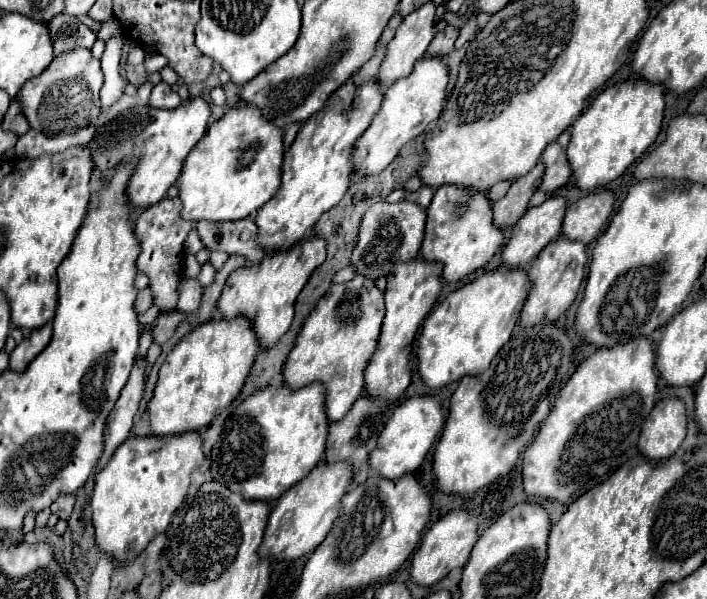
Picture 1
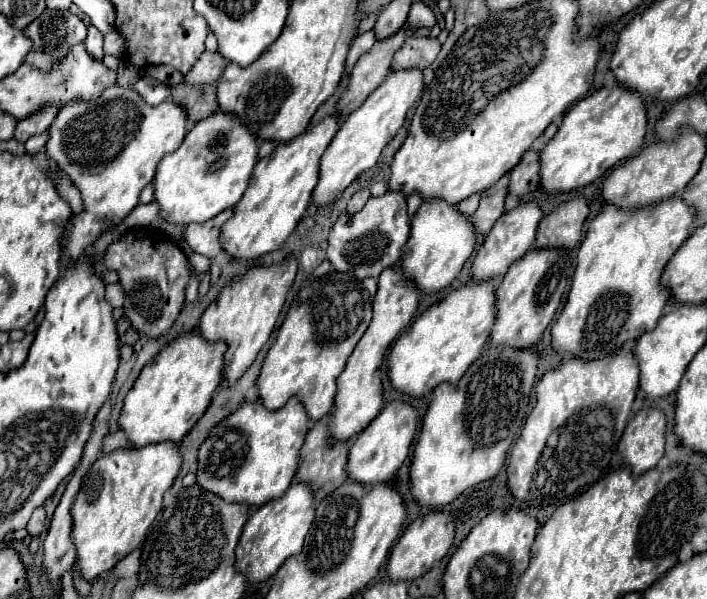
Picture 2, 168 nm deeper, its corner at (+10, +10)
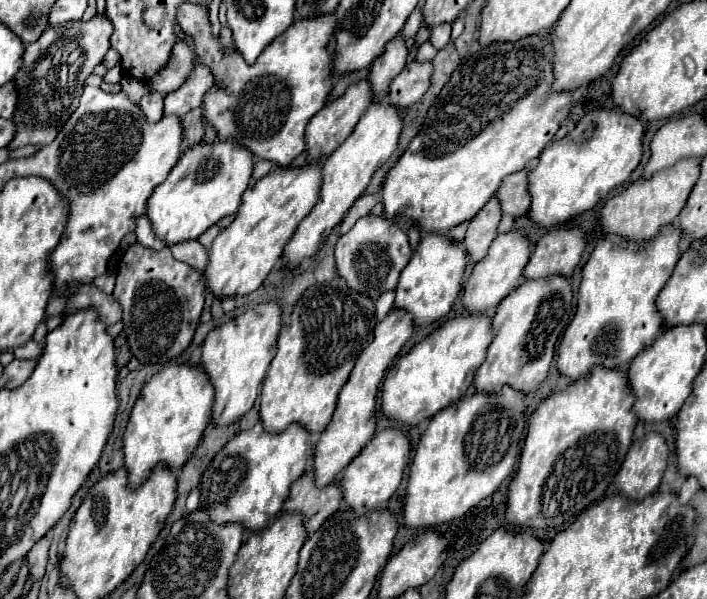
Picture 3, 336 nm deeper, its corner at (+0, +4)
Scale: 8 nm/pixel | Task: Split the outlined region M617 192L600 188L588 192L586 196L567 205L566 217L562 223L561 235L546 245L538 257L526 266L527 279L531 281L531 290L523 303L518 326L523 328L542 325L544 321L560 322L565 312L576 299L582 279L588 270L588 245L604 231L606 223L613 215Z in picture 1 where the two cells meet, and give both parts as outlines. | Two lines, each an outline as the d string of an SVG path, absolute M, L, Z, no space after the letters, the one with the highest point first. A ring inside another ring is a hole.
M600 188L567 205L561 235L569 240L580 240L589 245L604 231L613 215L617 192Z
M560 235L541 250L538 257L526 266L527 279L531 281L531 290L527 293L527 300L523 303L519 315L518 326L523 328L542 325L544 321L560 322L565 312L570 309L576 299L582 279L588 270L589 258L586 252L588 245L580 240L569 240Z

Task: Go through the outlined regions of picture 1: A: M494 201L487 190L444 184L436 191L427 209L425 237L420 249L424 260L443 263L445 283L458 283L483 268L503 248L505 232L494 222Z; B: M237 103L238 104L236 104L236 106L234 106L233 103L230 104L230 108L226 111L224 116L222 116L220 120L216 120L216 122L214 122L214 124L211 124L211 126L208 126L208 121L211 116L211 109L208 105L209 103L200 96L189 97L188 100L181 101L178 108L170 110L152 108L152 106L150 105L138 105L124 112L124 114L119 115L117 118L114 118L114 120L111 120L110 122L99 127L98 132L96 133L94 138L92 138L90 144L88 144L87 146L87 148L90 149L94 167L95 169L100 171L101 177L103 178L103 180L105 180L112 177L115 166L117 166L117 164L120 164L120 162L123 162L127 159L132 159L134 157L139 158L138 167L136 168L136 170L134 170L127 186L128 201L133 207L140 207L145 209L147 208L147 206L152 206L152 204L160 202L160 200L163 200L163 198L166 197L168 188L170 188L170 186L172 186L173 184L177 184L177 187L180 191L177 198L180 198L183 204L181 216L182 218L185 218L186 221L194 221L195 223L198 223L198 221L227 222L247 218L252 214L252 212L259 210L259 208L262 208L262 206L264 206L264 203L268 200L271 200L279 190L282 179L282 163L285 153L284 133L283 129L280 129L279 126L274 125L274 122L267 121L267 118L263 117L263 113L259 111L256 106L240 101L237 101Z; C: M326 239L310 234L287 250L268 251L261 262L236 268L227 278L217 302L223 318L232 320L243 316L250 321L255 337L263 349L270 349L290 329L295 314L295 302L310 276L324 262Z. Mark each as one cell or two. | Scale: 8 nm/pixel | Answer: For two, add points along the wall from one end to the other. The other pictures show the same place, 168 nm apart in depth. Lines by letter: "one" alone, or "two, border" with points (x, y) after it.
A: one
B: two, border (209, 126), (185, 157), (181, 171), (176, 178), (176, 183)
C: one

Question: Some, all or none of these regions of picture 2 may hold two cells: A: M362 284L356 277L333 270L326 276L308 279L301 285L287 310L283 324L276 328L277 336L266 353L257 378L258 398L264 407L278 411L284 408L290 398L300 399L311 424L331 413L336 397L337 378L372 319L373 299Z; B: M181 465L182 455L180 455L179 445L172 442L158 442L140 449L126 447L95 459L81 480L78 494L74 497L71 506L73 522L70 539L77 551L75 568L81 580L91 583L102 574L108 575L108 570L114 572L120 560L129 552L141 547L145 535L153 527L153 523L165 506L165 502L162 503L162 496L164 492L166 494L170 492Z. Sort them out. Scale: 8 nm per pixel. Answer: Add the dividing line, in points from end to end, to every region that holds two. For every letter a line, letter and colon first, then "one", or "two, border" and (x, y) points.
A: one
B: one

